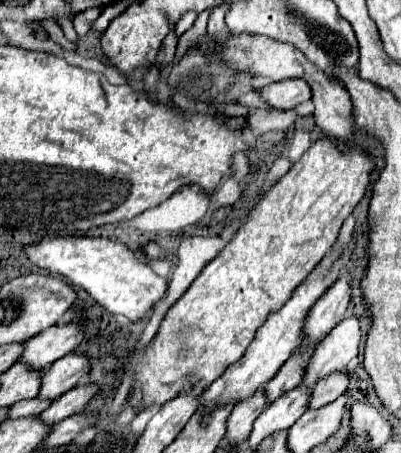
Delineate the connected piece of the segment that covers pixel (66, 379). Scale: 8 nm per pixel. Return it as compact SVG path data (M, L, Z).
M68 354L56 360L50 370L42 376L40 398L60 398L64 392L72 390L82 382L90 372L90 356L86 354Z

